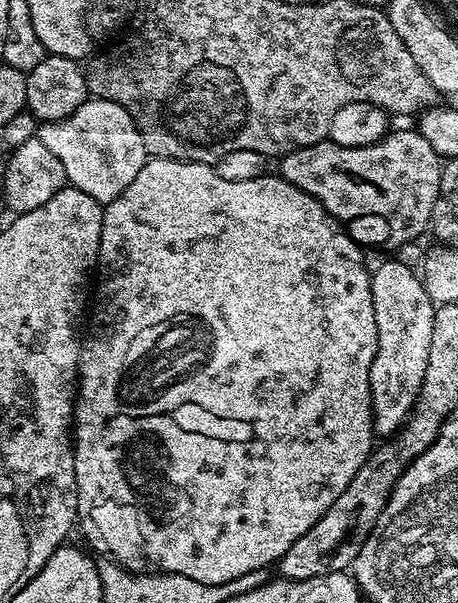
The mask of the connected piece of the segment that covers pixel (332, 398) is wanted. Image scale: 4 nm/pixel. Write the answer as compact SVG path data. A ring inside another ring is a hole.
M148 157L147 163L137 172L133 184L117 196L117 200L103 206L103 219L101 220L101 244L99 245L99 260L97 275L99 274L99 287L95 290L95 298L99 303L91 314L92 334L82 339L79 348L79 372L77 375L77 401L73 415L73 449L75 452L75 483L79 497L80 515L87 514L89 521L95 525L97 533L103 537L107 550L112 559L118 560L124 567L139 568L142 562L148 562L151 568L164 574L180 574L189 576L189 580L197 580L201 584L220 586L226 582L238 582L246 579L246 574L259 570L262 566L278 563L289 548L349 488L349 484L357 472L366 464L373 453L377 442L374 426L371 425L371 381L369 372L373 364L373 356L377 352L377 320L373 312L373 292L371 291L371 274L369 266L363 263L364 251L359 243L355 242L350 233L323 207L313 196L301 192L293 184L289 184L281 177L272 178L239 178L234 182L223 174L218 174L214 165L206 162L182 162L172 158Z

